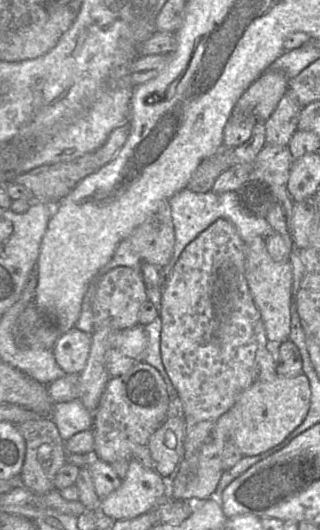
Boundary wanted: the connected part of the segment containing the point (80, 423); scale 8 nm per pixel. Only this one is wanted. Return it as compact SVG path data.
M79 400L55 403L50 414L63 441L92 428L92 416L93 412L86 409Z

